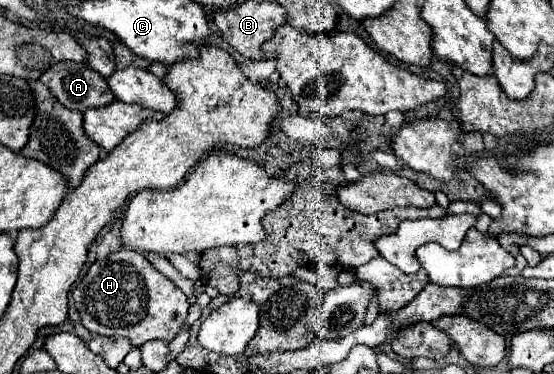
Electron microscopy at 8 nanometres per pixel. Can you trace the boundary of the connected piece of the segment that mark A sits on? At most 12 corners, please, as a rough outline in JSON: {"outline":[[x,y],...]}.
{"outline":[[59,61],[39,81],[67,109],[115,99],[105,77],[85,63]]}

